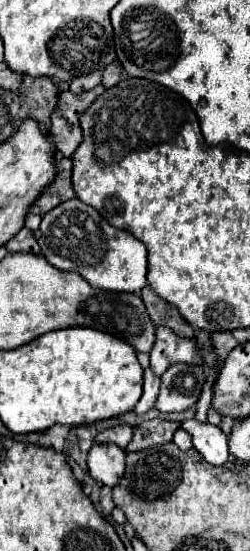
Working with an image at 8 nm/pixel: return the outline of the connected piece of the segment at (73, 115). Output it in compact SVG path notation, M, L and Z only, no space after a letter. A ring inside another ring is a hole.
M97 86L89 92L81 92L81 94L71 94L69 90L61 92L61 110L67 122L71 124L79 124L81 114L95 102L95 98L99 98L105 92L103 86Z

